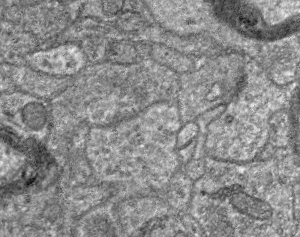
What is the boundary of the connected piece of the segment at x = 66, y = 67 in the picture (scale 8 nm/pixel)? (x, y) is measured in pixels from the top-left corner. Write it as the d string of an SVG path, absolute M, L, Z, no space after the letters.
M79 43L43 44L24 57L24 63L36 71L53 76L75 76L89 64Z

